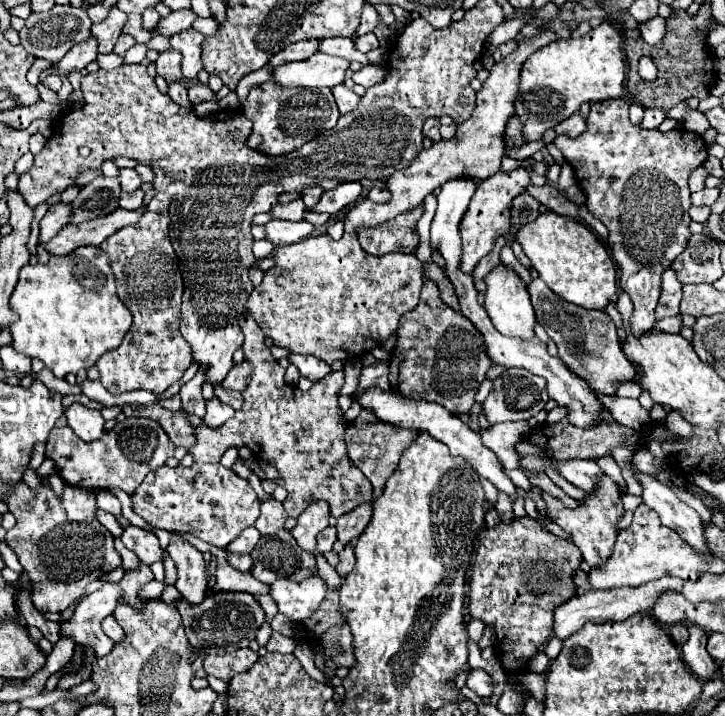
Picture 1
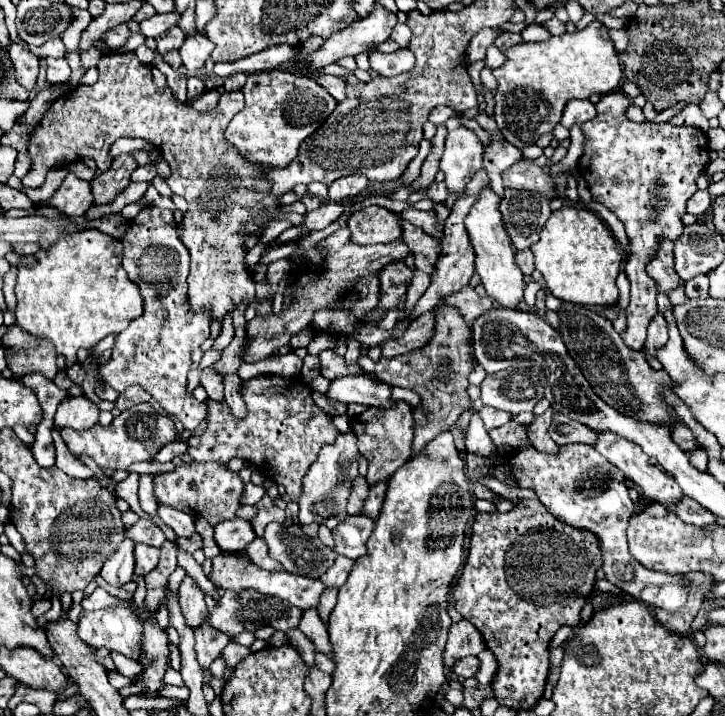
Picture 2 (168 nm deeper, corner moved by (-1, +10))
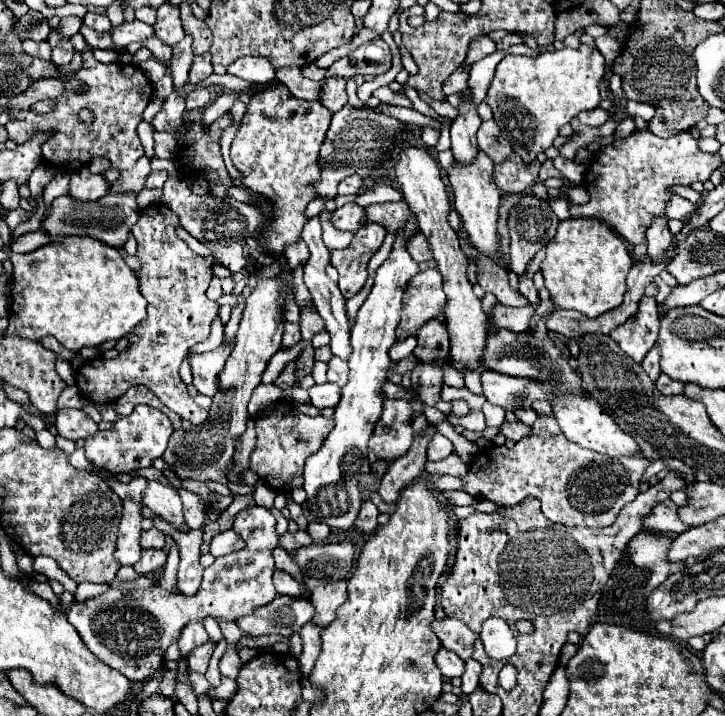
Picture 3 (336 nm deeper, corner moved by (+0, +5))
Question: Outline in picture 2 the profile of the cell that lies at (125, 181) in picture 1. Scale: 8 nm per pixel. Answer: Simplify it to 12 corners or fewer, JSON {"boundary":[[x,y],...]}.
{"boundary":[[144,165],[132,173],[132,181],[152,181],[156,167]]}

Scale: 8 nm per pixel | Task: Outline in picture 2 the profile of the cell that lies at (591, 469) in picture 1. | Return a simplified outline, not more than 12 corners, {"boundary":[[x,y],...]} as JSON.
{"boundary":[[550,407],[538,415],[526,433],[530,443],[544,453],[556,453],[558,445],[548,435],[554,415]]}

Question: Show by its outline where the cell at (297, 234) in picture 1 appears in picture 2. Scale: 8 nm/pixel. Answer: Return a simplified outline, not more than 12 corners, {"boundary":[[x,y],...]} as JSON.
{"boundary":[[322,203],[306,213],[302,229],[320,231],[332,225],[344,205]]}

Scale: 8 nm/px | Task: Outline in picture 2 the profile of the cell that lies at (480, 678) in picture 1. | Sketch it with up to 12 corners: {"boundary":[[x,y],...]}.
{"boundary":[[462,657],[454,663],[458,677],[474,677],[478,657]]}

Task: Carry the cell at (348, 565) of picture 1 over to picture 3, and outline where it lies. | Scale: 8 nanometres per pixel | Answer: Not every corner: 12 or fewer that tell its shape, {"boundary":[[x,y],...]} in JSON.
{"boundary":[[347,580],[313,590],[313,622],[327,626],[347,600]]}

